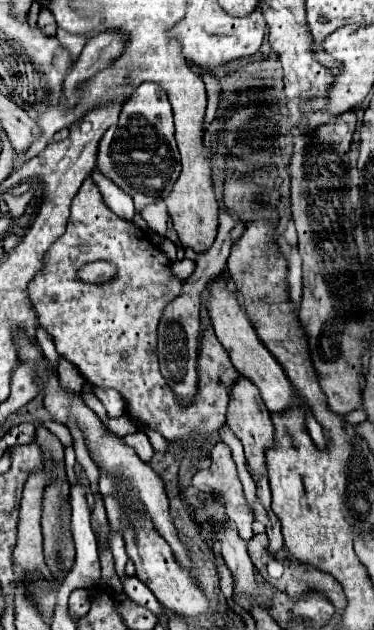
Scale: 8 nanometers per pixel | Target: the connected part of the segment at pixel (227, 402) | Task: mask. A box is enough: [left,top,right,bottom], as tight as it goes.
[29,179,273,475]

